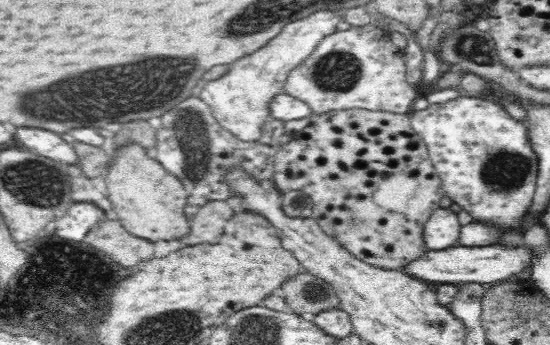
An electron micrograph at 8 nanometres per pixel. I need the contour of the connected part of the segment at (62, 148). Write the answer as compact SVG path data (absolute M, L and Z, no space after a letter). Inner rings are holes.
M18 128L16 138L28 150L55 160L63 166L79 164L73 144L64 141L56 132L46 132L46 130L36 130L36 128Z

